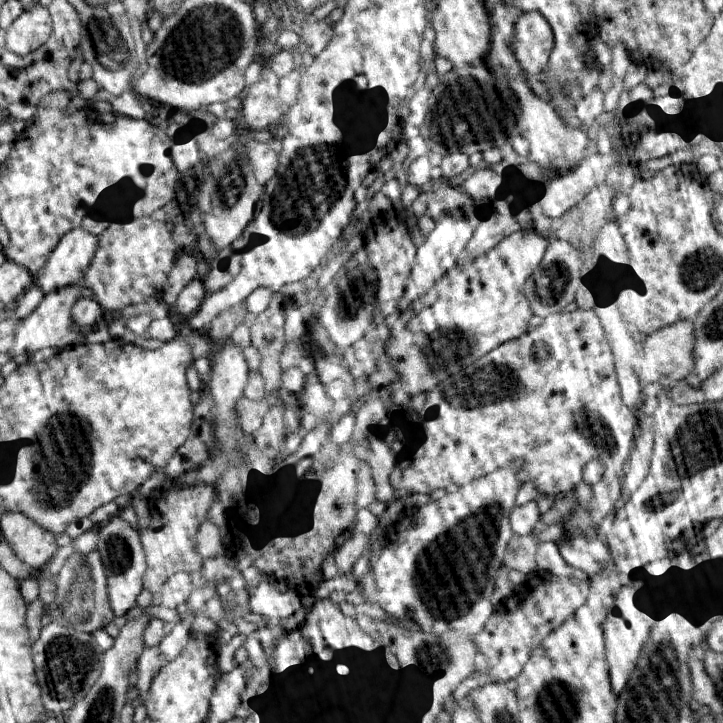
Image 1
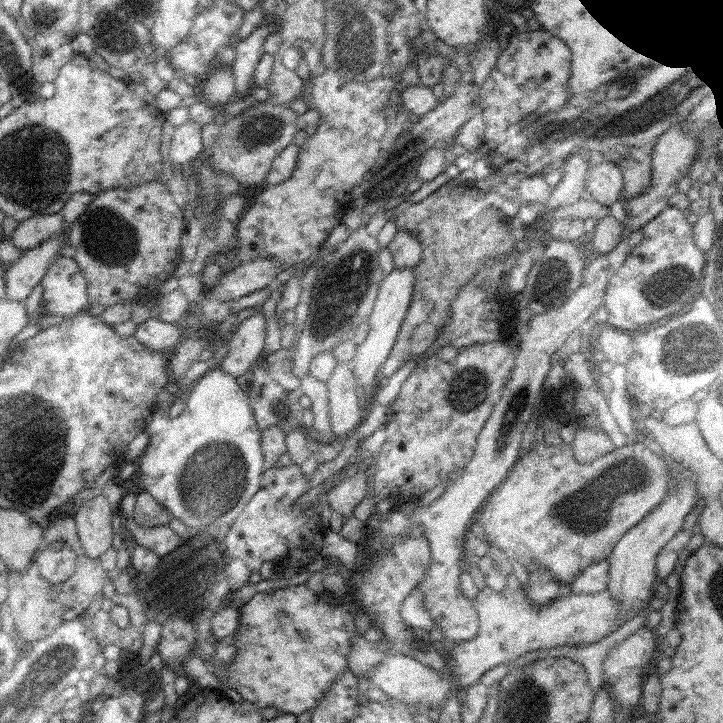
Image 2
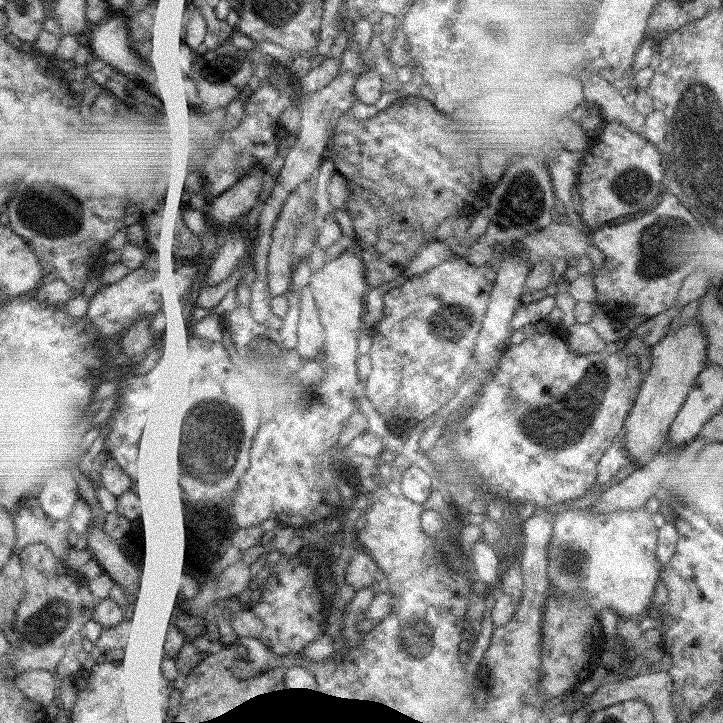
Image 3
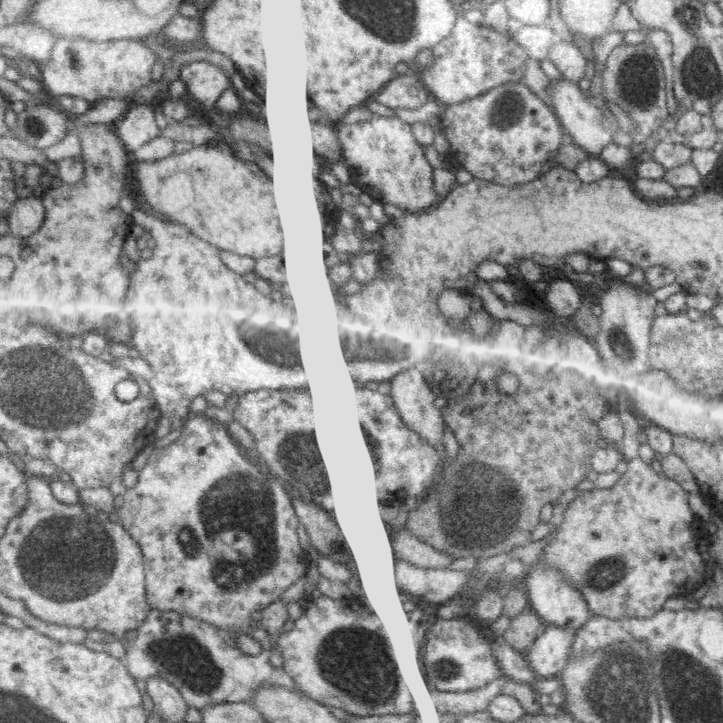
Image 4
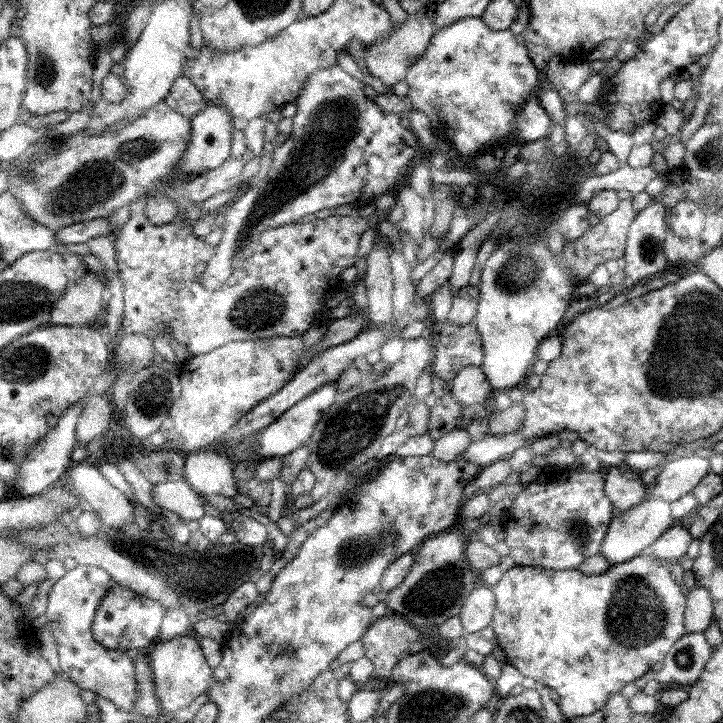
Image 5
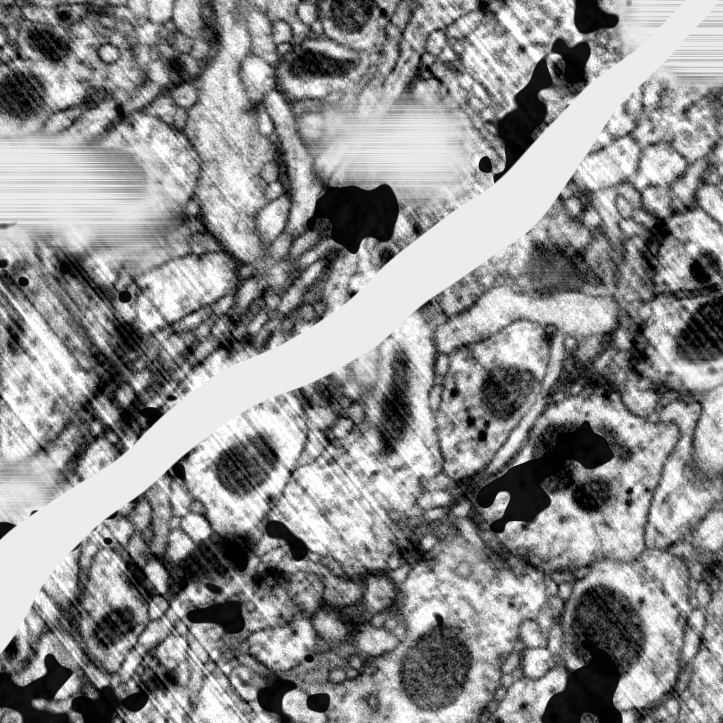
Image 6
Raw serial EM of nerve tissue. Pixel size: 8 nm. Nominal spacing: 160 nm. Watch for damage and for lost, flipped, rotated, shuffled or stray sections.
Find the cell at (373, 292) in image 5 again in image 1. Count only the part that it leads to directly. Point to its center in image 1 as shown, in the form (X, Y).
(382, 460)

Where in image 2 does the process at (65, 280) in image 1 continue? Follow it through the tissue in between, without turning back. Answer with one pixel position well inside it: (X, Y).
(26, 273)

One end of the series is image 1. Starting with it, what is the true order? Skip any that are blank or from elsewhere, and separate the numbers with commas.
1, 5, 2, 3, 6, 4

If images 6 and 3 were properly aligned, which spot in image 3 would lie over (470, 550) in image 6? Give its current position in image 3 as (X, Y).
(425, 491)

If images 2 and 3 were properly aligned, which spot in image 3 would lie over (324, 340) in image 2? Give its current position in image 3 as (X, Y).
(291, 284)

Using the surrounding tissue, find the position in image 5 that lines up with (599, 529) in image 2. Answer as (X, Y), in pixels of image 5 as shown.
(157, 147)

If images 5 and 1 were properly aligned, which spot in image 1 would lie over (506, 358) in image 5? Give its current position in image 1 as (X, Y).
(223, 404)

